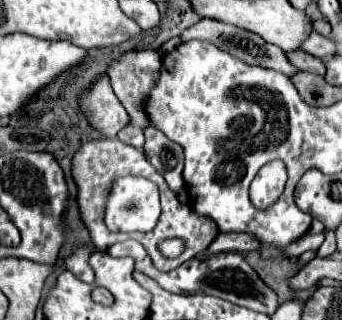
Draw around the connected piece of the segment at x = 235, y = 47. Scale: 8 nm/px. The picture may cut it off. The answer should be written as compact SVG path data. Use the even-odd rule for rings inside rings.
M202 18L198 24L192 26L192 40L208 40L210 44L214 44L216 48L236 56L238 60L250 64L250 66L260 66L260 68L270 68L270 70L278 70L282 74L288 74L288 76L294 76L298 72L298 68L294 64L290 64L286 52L282 48L276 48L274 44L268 44L264 42L258 34L254 32L248 32L248 30L242 30L238 26L232 26L232 24L224 24L224 22L218 22L214 18Z

